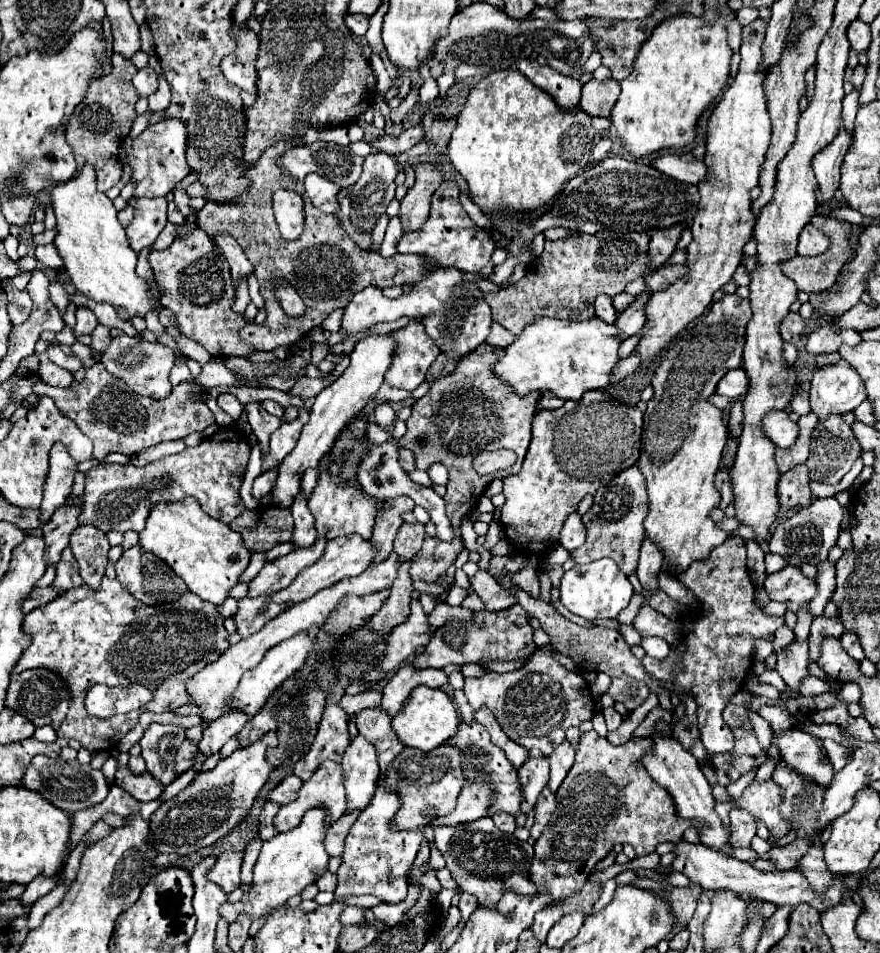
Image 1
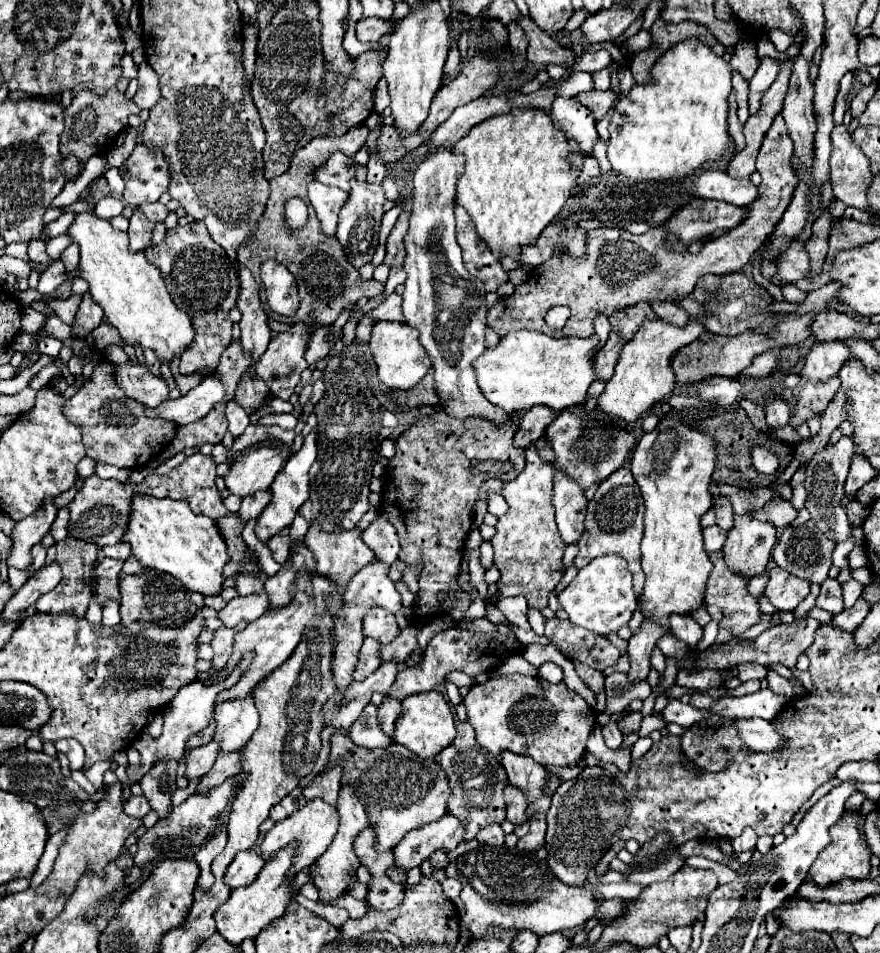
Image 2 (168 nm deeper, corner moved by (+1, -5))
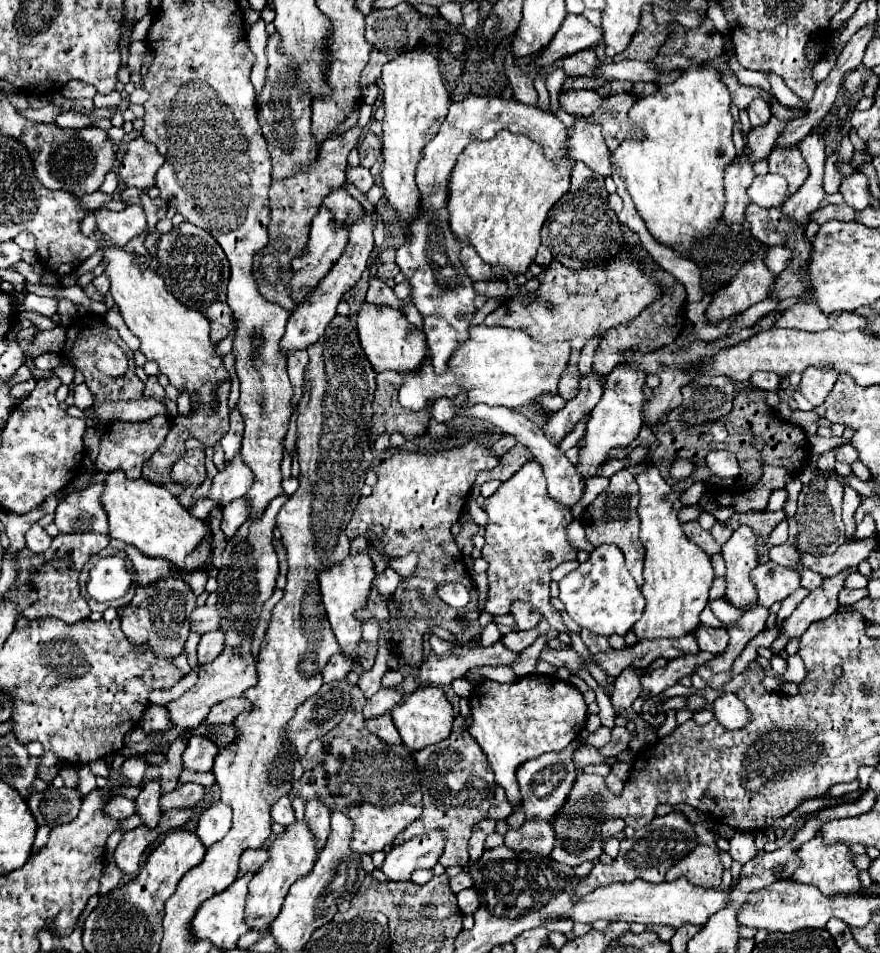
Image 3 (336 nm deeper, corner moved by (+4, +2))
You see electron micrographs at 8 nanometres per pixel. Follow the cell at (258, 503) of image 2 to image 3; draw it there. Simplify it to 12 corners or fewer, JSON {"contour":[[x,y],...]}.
{"contour":[[243,497],[223,507],[221,529],[225,541],[249,517]]}

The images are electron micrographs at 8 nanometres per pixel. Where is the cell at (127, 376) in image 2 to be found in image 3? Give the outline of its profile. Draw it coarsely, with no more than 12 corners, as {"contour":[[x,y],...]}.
{"contour":[[149,377],[145,383],[143,397],[165,399],[165,389],[157,377]]}

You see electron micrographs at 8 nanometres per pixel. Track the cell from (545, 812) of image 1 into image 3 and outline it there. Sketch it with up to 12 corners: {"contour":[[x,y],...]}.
{"contour":[[525,821],[505,833],[515,853],[551,855],[555,833],[549,823]]}

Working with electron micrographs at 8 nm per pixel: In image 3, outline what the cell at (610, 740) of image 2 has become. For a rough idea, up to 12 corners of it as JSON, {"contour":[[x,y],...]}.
{"contour":[[599,727],[583,745],[601,749],[611,739],[609,727]]}

